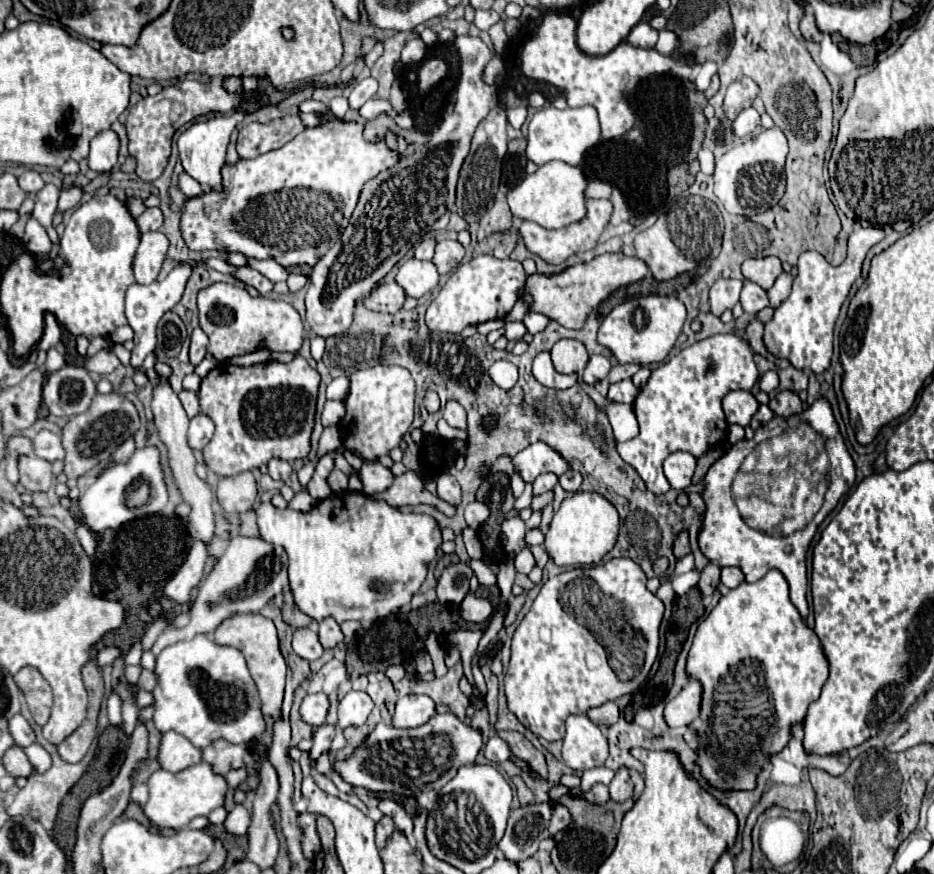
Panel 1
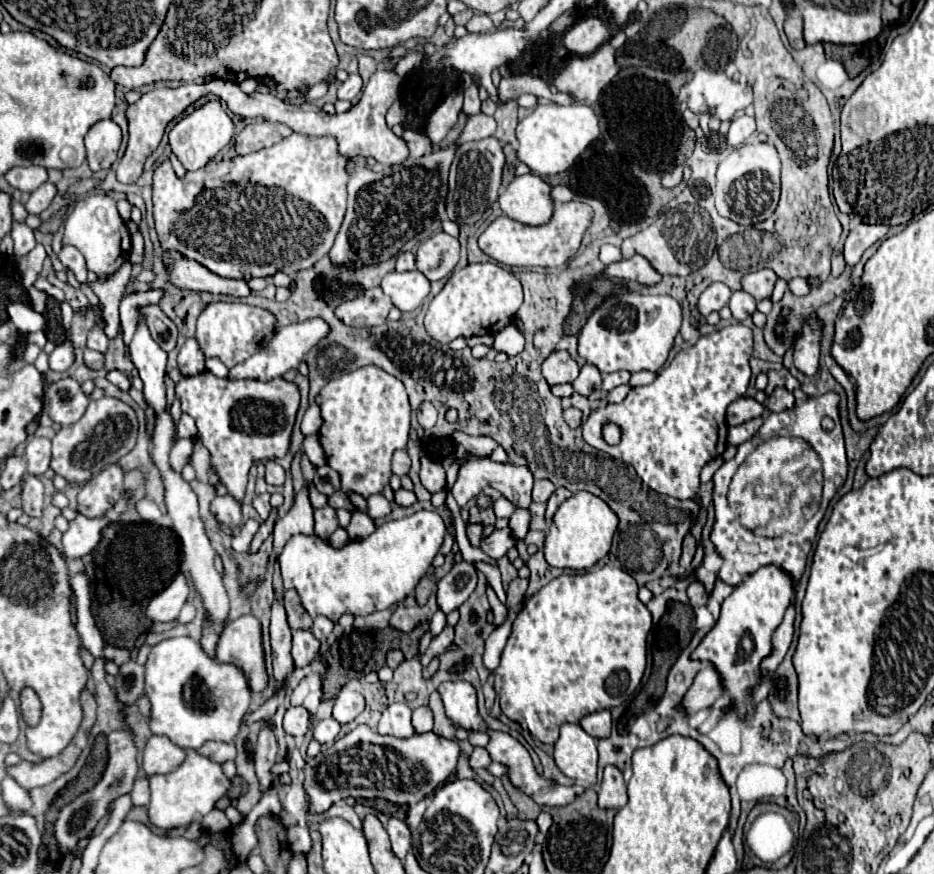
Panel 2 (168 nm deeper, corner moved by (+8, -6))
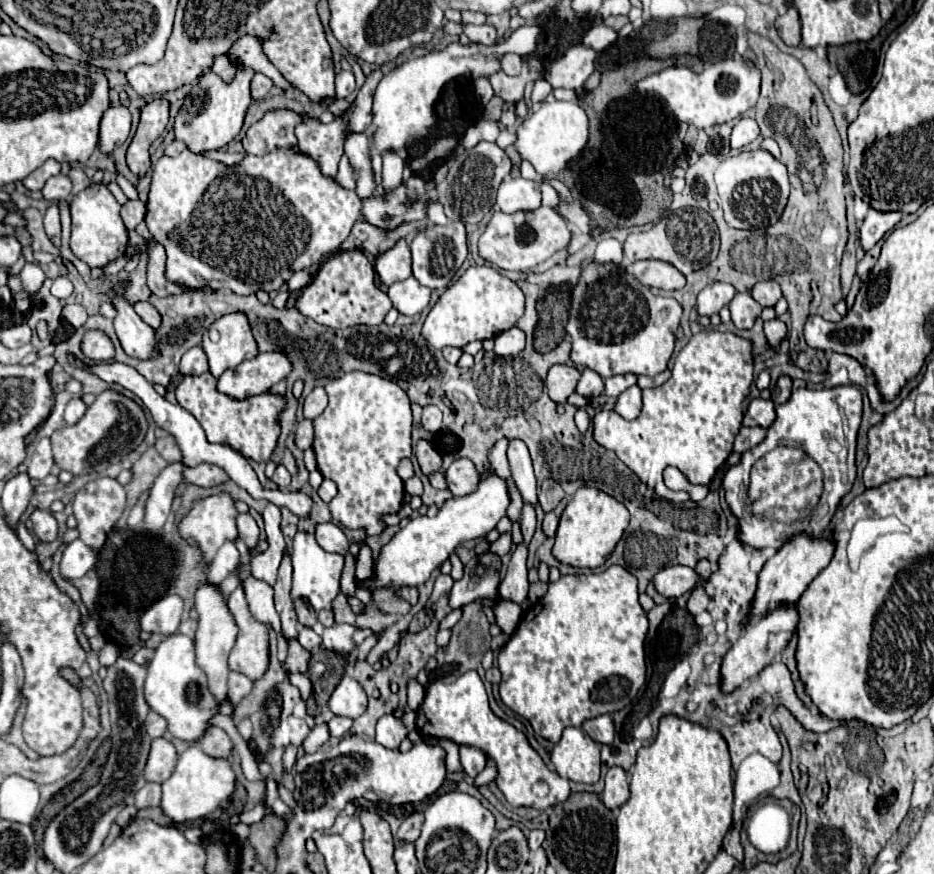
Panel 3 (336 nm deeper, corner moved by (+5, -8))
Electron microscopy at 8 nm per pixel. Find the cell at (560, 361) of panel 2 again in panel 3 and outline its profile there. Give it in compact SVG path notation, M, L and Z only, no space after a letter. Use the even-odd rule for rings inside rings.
M563 364L551 366L547 380L545 380L545 388L547 388L549 398L557 404L565 404L567 398L575 392L579 376L581 376L579 370L573 366L563 366Z

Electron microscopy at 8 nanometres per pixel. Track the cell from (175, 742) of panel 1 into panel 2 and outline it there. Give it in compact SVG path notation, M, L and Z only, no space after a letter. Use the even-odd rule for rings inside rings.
M152 736L142 754L142 768L148 776L174 772L184 762L186 752L170 742L168 736Z

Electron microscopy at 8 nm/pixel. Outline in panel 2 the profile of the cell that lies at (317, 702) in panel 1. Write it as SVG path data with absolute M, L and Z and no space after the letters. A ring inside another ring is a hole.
M290 706L284 714L284 730L292 736L304 736L310 726L310 712L304 706Z

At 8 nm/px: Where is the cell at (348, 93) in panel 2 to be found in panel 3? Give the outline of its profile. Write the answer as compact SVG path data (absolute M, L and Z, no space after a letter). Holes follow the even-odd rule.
M339 72L335 76L335 88L337 88L337 98L347 98L355 90L353 72Z

